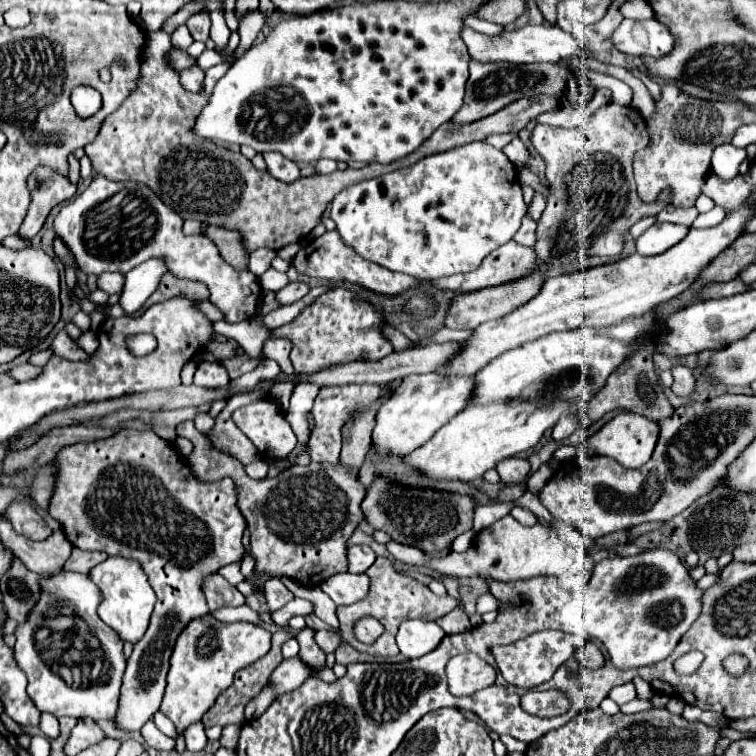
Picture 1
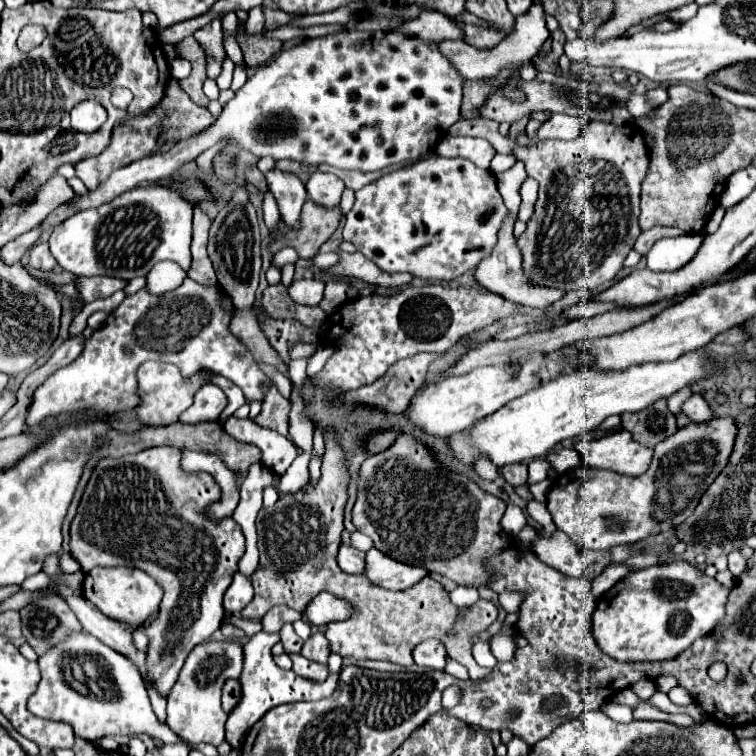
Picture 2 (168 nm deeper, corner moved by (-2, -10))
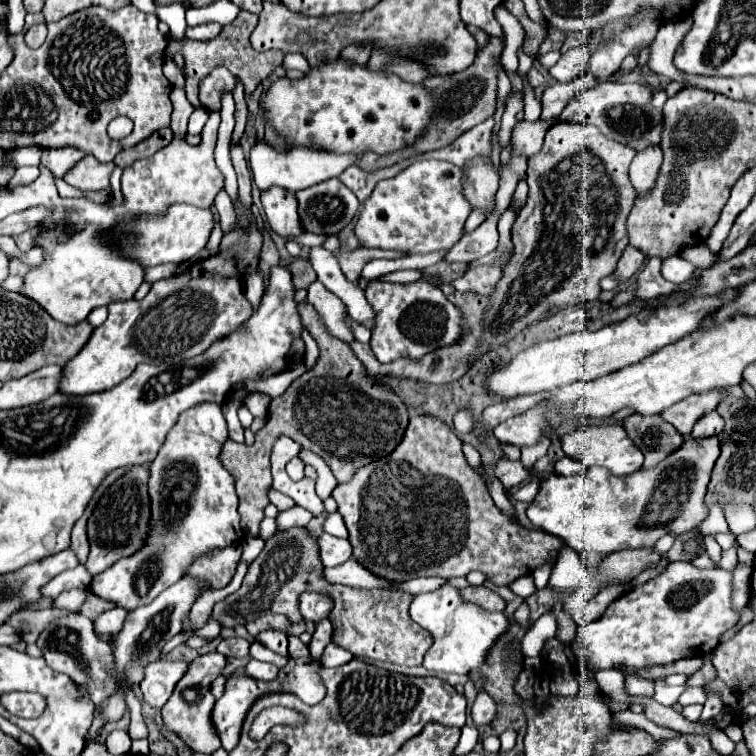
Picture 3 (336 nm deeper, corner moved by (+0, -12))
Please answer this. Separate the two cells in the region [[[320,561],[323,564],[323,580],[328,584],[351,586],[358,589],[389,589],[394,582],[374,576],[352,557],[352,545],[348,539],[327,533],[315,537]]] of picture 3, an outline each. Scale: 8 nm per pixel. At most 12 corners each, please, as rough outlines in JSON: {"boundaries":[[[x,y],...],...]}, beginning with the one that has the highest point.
{"boundaries":[[[323,533],[315,541],[323,567],[352,557],[348,539]],[[353,557],[323,567],[323,580],[365,590],[396,584],[374,576]]]}

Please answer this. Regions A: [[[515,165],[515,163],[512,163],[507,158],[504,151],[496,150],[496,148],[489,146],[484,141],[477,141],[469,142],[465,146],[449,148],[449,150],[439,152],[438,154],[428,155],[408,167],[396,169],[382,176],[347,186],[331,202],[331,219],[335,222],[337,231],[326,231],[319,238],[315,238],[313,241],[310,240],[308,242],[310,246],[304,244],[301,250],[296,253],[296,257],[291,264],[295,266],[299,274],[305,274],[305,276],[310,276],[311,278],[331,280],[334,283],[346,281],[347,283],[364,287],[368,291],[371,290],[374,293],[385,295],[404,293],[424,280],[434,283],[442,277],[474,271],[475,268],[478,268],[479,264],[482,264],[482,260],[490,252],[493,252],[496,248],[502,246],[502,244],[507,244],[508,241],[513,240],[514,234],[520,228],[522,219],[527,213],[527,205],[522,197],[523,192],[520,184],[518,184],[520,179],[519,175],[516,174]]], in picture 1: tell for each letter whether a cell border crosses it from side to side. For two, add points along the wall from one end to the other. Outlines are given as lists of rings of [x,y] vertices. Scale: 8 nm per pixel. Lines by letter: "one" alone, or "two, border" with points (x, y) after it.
A: two, border (337, 230), (339, 236), (359, 255), (393, 271), (407, 273), (418, 282)

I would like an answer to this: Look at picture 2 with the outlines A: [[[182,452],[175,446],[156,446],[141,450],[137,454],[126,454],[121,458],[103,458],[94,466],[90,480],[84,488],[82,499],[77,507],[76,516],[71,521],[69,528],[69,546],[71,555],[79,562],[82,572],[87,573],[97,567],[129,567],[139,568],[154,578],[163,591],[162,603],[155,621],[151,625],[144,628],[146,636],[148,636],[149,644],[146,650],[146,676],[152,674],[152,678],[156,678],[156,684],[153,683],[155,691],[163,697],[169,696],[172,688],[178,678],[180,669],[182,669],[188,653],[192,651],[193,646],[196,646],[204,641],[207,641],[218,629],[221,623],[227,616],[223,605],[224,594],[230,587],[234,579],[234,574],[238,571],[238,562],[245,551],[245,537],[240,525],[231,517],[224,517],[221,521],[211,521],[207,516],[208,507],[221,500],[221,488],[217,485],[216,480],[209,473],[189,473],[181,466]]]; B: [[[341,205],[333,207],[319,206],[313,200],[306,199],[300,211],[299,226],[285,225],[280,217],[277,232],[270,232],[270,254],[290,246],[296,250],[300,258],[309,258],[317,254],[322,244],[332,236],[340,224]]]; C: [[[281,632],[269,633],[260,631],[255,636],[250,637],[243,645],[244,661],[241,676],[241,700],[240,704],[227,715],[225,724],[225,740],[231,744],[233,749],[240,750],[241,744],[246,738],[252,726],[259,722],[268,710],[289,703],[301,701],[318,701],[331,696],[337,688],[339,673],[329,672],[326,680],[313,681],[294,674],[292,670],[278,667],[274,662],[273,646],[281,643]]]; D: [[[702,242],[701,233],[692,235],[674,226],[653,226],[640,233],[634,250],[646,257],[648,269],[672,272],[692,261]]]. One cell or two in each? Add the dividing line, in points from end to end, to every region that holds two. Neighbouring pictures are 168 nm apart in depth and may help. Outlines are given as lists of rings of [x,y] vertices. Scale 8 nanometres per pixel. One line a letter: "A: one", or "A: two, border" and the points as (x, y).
A: one
B: one
C: one
D: two, border (684, 234), (664, 236), (658, 239), (645, 255)

